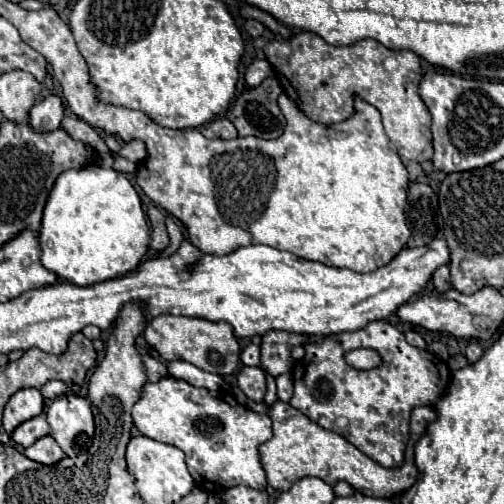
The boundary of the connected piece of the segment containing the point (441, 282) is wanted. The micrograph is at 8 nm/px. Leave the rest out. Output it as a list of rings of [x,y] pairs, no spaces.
[[[441,266],[435,270],[433,274],[433,284],[435,284],[435,290],[439,294],[445,294],[449,288],[451,288],[451,278],[449,278],[449,266]]]

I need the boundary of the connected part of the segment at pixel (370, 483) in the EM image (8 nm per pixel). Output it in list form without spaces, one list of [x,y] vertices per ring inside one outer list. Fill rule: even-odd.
[[[237,386],[231,388],[237,402],[245,404],[253,412],[265,412],[273,420],[273,438],[259,446],[261,464],[267,474],[267,484],[279,492],[285,492],[293,486],[293,482],[305,478],[305,476],[317,476],[329,484],[335,484],[339,480],[349,482],[355,490],[359,490],[365,496],[375,498],[395,498],[397,494],[409,490],[417,482],[417,466],[413,458],[413,444],[427,432],[427,426],[437,420],[437,412],[433,406],[417,406],[411,412],[411,442],[407,448],[407,460],[401,468],[385,468],[373,462],[369,456],[359,452],[351,442],[347,442],[337,432],[325,430],[311,422],[307,416],[303,416],[299,410],[295,410],[291,404],[283,400],[275,400],[273,404],[265,402],[253,402],[249,400]],[[397,486],[397,490],[393,490]]]

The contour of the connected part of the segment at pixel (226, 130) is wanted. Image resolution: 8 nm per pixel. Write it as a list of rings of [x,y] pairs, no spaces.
[[[227,118],[213,120],[209,126],[203,128],[203,134],[207,138],[237,138],[237,130]]]

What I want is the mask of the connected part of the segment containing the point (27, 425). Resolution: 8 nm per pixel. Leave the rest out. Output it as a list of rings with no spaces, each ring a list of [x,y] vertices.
[[[41,414],[41,416],[35,416],[35,418],[31,418],[31,420],[23,422],[23,424],[19,424],[19,426],[13,430],[11,438],[13,438],[15,444],[21,444],[23,448],[27,448],[27,446],[31,446],[35,440],[39,440],[39,438],[43,438],[43,436],[47,436],[47,434],[49,434],[49,424],[47,424],[45,416]]]

